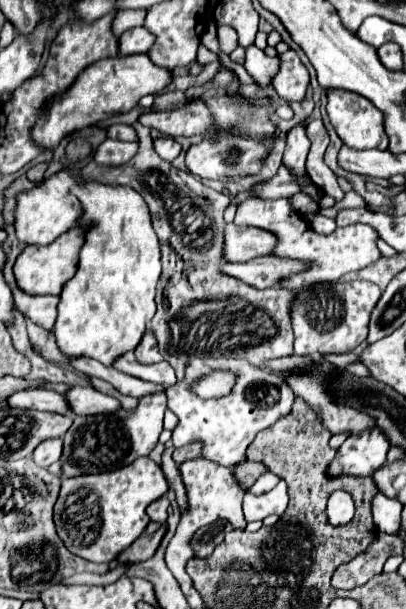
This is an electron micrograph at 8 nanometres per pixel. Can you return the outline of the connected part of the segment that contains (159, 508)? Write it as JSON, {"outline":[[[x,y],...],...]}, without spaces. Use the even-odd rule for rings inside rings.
{"outline":[[[162,495],[160,499],[156,499],[154,503],[148,505],[148,515],[152,521],[158,521],[158,523],[164,523],[166,517],[168,517],[168,507],[170,507],[170,501],[166,495]]]}

